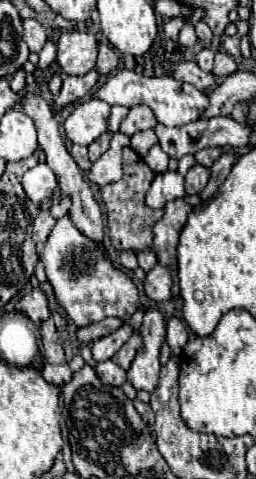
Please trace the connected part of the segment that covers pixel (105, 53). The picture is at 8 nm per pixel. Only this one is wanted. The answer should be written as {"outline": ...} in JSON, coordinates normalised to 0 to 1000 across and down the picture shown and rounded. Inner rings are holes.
{"outline":[[[406,86],[391,90],[383,102],[391,102],[391,111],[383,111],[375,148],[391,157],[438,157],[453,148],[453,140],[461,140],[461,115],[453,115],[453,106],[430,94],[414,94]]]}

